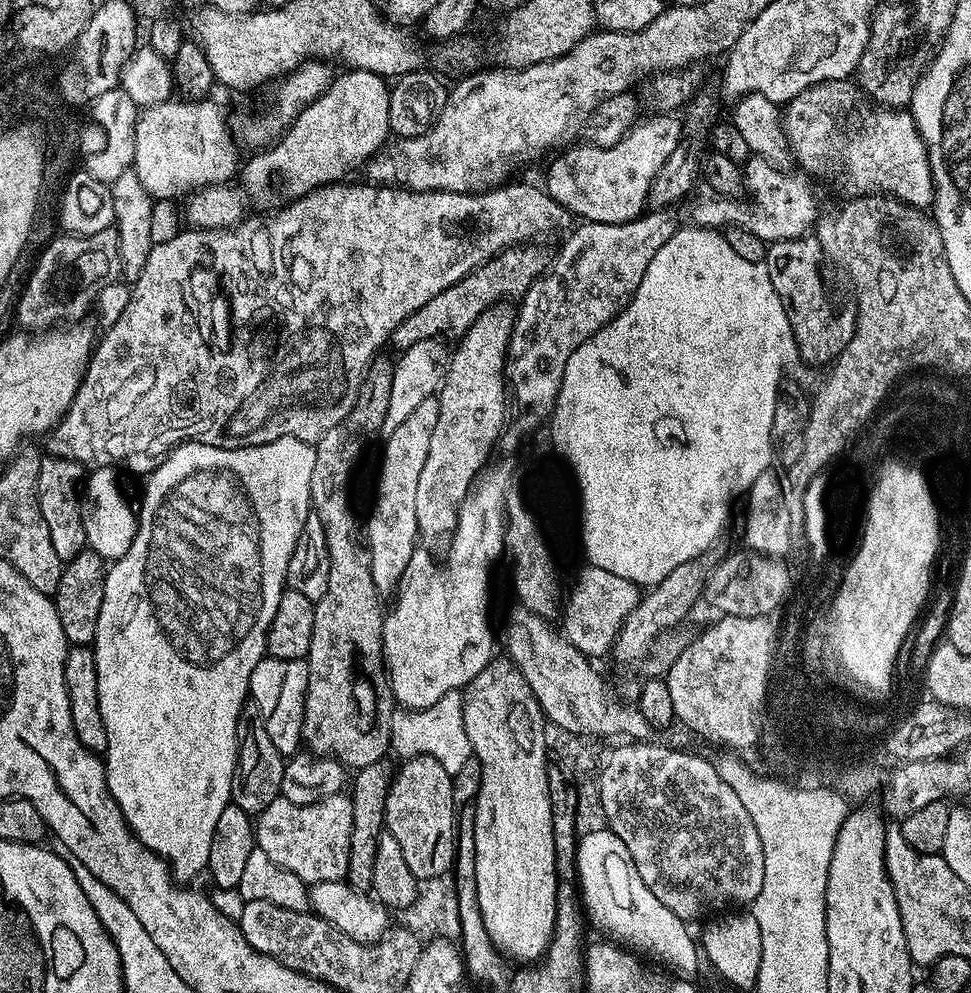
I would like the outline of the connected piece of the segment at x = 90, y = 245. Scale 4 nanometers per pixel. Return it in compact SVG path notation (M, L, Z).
M115 227L89 236L60 234L41 254L32 277L23 285L14 305L15 323L17 320L24 327L21 329L35 334L65 322L83 321L88 307L99 301L103 289L117 283L121 276L119 234Z

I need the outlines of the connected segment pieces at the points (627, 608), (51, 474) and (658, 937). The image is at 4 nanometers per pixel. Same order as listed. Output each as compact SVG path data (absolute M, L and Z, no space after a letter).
M585 565L576 576L562 608L563 635L582 655L589 658L609 655L613 644L640 599L639 585L601 567Z
M48 454L40 461L36 497L40 500L42 518L50 530L50 542L54 542L54 554L58 554L62 562L73 560L87 545L82 518L82 481L85 476L85 467L70 457Z
M601 826L584 837L581 835L576 845L576 875L586 920L591 927L593 924L608 935L605 937L619 942L625 949L648 955L647 959L657 960L652 961L657 965L665 964L660 966L677 977L695 977L702 956L694 936L688 933L689 925L667 909L643 882L634 858L618 834Z

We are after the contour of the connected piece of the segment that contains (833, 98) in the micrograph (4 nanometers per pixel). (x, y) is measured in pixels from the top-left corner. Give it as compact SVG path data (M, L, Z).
M850 80L815 84L790 100L782 121L797 165L813 179L832 182L846 198L890 188L916 204L931 207L935 203L935 179L911 111L873 108L865 100L865 93Z

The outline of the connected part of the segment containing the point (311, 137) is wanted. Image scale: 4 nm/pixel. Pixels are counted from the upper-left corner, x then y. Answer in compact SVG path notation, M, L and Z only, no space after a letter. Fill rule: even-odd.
M364 68L344 70L339 76L317 100L296 113L296 119L275 143L252 154L245 164L243 161L242 187L253 201L281 196L284 202L291 202L313 188L343 181L347 172L365 165L389 143L389 89L385 81Z

